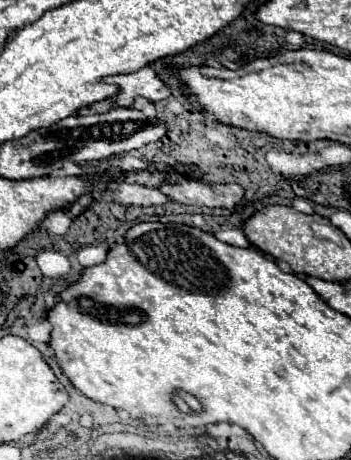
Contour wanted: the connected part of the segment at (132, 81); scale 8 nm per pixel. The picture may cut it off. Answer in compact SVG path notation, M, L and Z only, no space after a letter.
M143 67L139 71L125 73L125 75L111 75L111 77L105 77L103 83L115 83L119 91L109 99L87 105L87 109L91 109L93 113L107 113L111 109L131 107L131 101L135 101L135 97L145 97L151 103L157 103L169 97L169 89L163 85L163 81L157 79L151 67Z

